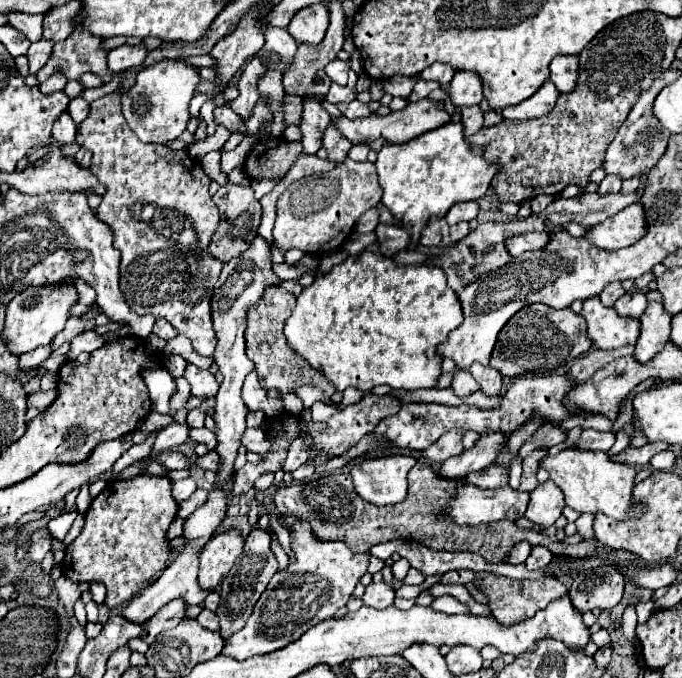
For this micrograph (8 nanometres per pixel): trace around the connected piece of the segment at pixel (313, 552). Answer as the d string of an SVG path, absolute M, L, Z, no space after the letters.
M281 515L279 523L293 531L293 559L289 559L289 565L283 571L273 575L253 609L253 617L249 617L245 629L237 633L233 641L225 641L221 655L231 655L243 661L255 655L277 651L289 645L289 641L297 641L297 637L317 625L317 621L333 617L335 611L349 601L355 585L367 573L367 553L353 553L343 541L317 539L309 527L309 521L303 521L295 515Z

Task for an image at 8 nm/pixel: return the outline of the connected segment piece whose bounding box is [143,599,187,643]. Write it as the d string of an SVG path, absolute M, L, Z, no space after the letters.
M173 599L169 601L165 607L161 607L155 617L151 617L149 621L143 623L145 627L145 635L143 639L147 643L153 643L153 639L165 631L165 629L171 629L171 627L177 627L181 619L185 619L185 607L187 607L187 601L185 599Z

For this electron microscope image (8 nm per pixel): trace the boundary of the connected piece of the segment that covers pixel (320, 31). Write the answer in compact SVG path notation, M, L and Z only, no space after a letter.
M315 3L297 11L287 31L297 43L317 45L323 41L327 27L329 27L329 9L323 3Z

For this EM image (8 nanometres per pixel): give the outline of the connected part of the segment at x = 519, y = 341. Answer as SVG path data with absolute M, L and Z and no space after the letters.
M537 303L537 305L527 305L525 309L521 309L503 327L489 365L497 369L503 377L541 375L541 373L549 373L549 371L565 367L565 363L569 363L571 359L587 353L591 345L593 341L587 337L585 319L581 315L575 315L571 309L555 311Z

